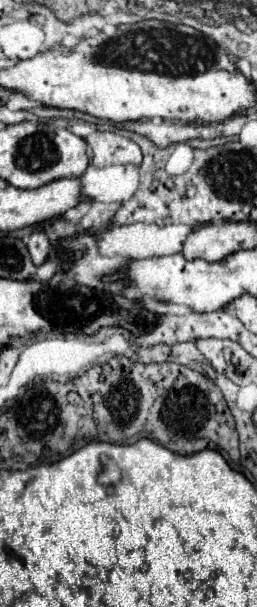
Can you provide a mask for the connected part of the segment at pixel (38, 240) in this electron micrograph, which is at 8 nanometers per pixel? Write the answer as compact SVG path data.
M36 230L36 232L30 236L30 240L28 240L26 246L28 246L28 252L30 252L30 256L32 256L32 262L34 262L36 266L40 266L40 264L46 262L48 254L50 254L50 242L48 242L48 238L46 238L46 234L44 234L42 230Z

